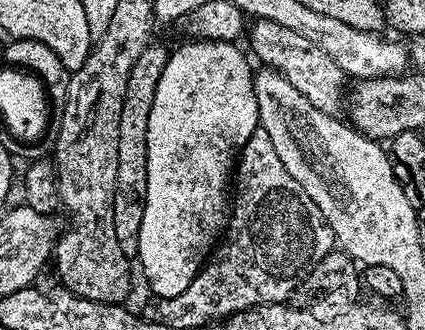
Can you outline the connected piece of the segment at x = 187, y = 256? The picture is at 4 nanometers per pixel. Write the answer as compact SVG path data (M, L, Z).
M192 39L189 44L183 44L179 49L172 51L167 58L167 65L157 82L157 94L153 98L153 110L149 110L149 134L147 135L147 145L149 146L149 182L147 183L147 193L145 194L145 214L141 218L141 230L139 231L139 250L137 253L137 264L143 267L143 276L147 279L147 284L151 287L152 297L176 298L177 294L182 294L188 289L198 275L208 259L209 251L207 247L224 235L229 223L229 181L233 176L233 169L236 167L240 152L246 149L249 138L255 133L259 123L259 106L255 97L255 77L253 75L252 61L243 57L243 52L238 47L238 43L219 40Z

